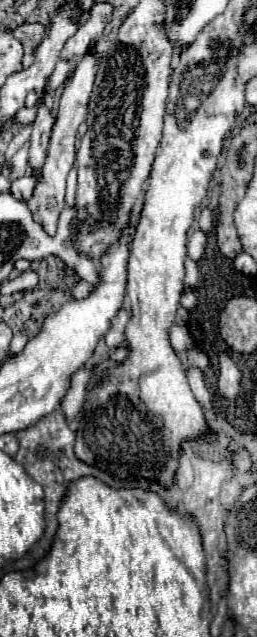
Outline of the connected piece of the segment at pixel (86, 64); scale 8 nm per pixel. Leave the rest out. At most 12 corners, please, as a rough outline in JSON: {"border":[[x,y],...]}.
{"border":[[83,55],[67,83],[33,217],[53,237],[75,163],[77,127],[87,117],[95,55]]}

